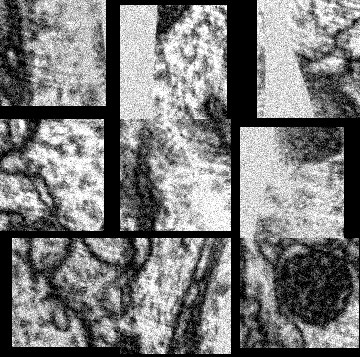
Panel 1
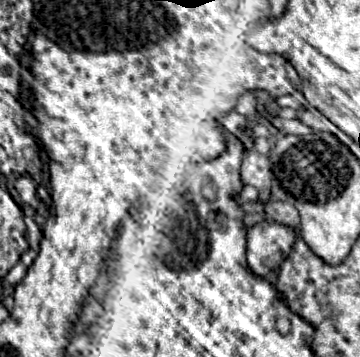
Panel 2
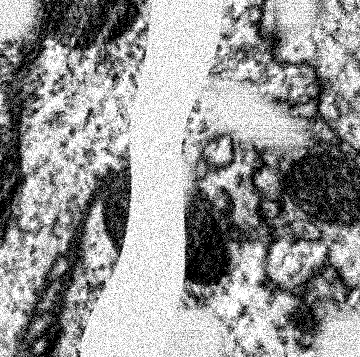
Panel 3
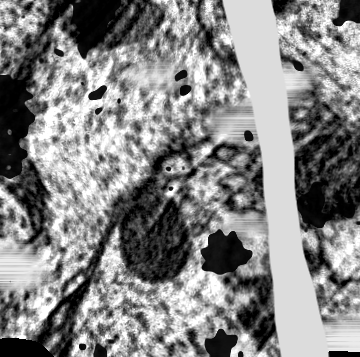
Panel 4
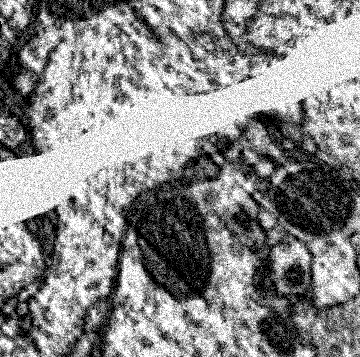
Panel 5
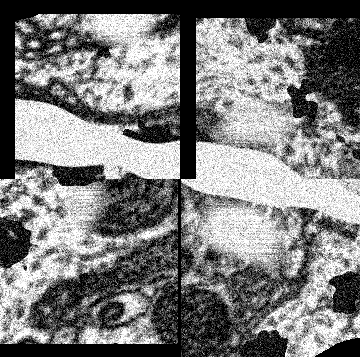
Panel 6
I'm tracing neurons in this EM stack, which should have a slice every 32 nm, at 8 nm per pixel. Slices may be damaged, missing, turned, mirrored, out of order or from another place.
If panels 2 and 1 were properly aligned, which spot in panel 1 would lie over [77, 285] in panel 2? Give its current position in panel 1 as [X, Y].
[182, 276]

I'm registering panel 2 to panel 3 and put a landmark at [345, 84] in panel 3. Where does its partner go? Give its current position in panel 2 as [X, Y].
[321, 77]

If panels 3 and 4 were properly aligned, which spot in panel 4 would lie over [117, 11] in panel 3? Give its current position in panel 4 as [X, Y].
[144, 14]

